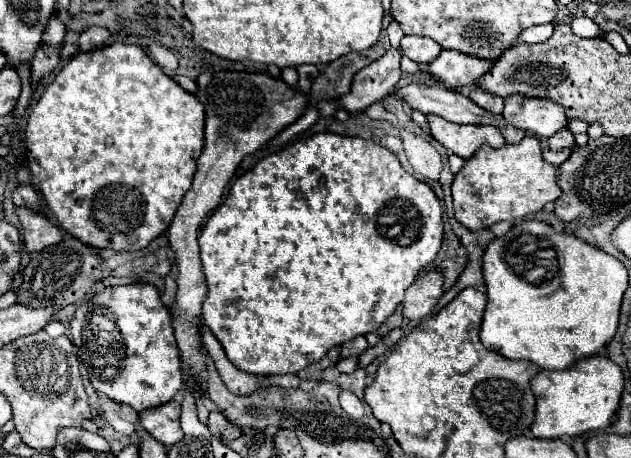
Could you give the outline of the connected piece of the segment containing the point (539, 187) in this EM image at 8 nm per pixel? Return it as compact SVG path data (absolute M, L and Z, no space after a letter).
M526 136L522 142L506 144L502 148L482 146L472 158L466 160L464 168L452 182L456 220L468 230L482 230L500 220L514 222L526 218L540 212L546 204L560 196L556 180L558 168L544 162L536 136Z

